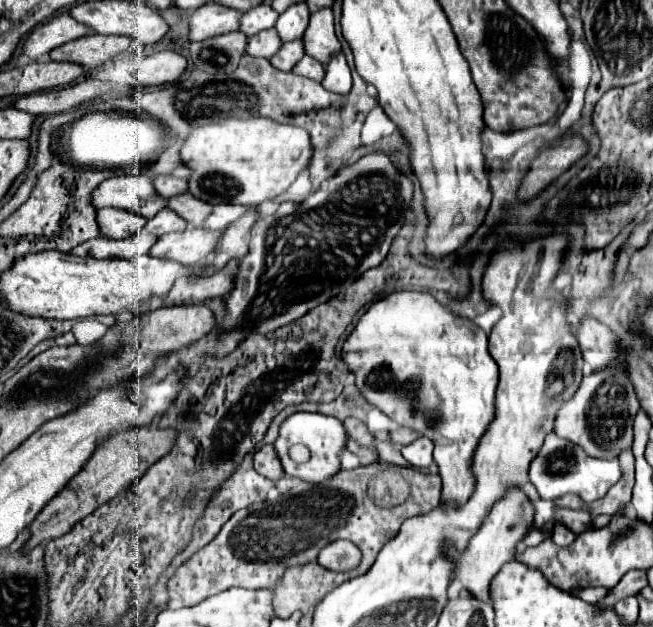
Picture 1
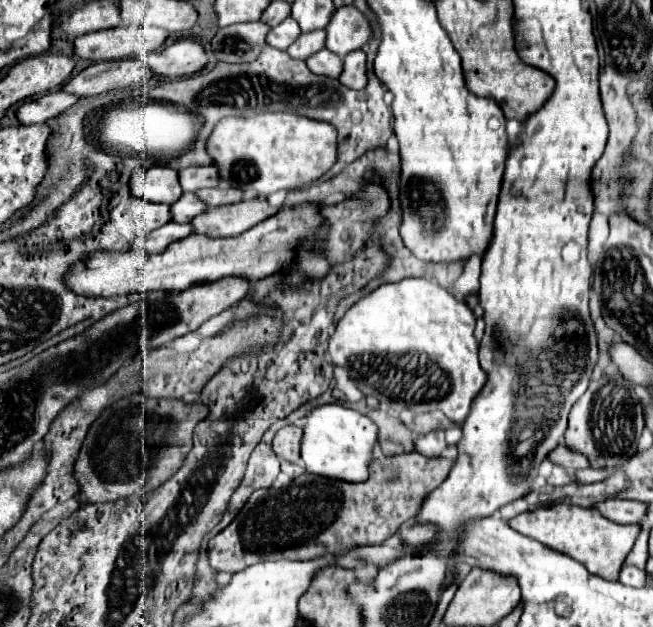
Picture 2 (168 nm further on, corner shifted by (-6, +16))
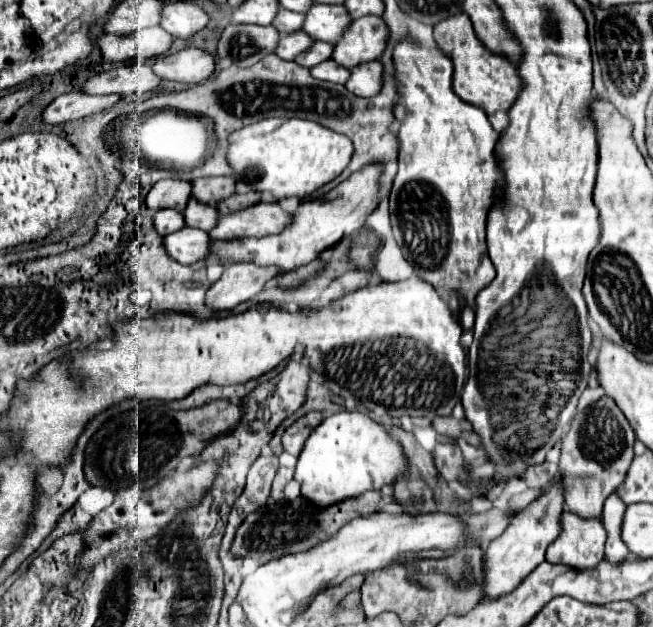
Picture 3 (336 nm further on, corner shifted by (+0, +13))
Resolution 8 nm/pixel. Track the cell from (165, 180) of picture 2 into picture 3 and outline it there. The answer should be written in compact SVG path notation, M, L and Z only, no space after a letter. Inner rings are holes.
M161 179L157 181L151 191L147 193L147 207L151 211L157 211L157 209L177 209L177 211L183 211L185 209L185 203L189 199L189 181L181 181L181 179Z

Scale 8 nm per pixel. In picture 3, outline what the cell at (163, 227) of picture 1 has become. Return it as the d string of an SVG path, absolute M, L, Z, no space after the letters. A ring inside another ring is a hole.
M189 199L187 207L183 211L183 217L185 217L187 227L209 231L209 227L213 227L213 223L217 223L217 209L209 207L205 203L199 203L197 199Z

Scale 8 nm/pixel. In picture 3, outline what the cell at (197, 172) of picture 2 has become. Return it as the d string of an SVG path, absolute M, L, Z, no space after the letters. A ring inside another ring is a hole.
M203 177L203 179L195 179L191 181L191 195L197 201L203 203L217 203L217 199L225 199L225 195L233 195L235 193L235 179L233 177Z

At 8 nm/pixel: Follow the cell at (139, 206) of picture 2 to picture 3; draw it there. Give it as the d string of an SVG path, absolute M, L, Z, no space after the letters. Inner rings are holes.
M159 209L153 213L153 225L155 225L157 233L161 237L165 237L165 235L185 227L185 221L181 219L181 213L175 209Z

